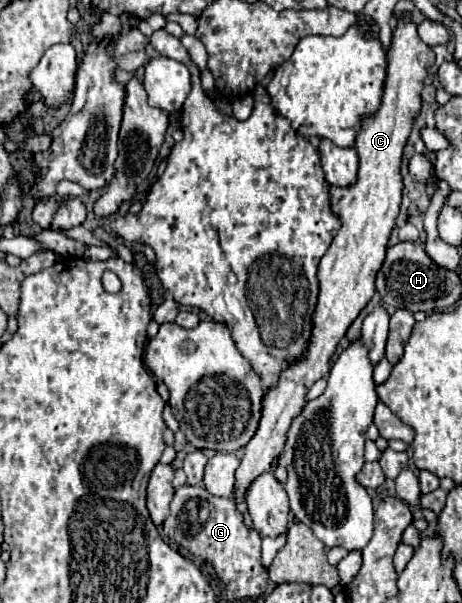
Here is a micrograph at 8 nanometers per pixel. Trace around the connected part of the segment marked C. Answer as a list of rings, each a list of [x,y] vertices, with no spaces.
[[[404,16],[394,30],[392,46],[388,50],[388,78],[384,84],[382,104],[376,114],[364,118],[362,130],[356,136],[354,146],[360,158],[358,182],[348,188],[328,188],[332,212],[338,216],[342,226],[318,266],[320,294],[312,314],[312,334],[306,344],[306,352],[302,358],[288,364],[288,368],[280,372],[276,386],[268,388],[262,396],[262,418],[258,430],[244,446],[244,456],[236,470],[236,484],[232,494],[234,502],[244,502],[246,490],[254,478],[276,470],[278,458],[284,452],[286,432],[292,420],[302,412],[308,388],[328,374],[330,358],[336,352],[338,342],[344,338],[350,324],[358,318],[360,310],[376,292],[376,272],[384,262],[390,232],[402,202],[402,150],[412,132],[414,116],[420,112],[420,90],[424,86],[428,66],[432,64],[434,52],[418,38],[416,24],[410,20],[410,16]]]

